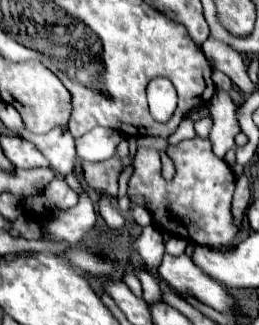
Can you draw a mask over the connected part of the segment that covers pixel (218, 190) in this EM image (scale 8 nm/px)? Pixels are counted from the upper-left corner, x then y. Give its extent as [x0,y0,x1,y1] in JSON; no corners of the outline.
[126,137,240,249]

